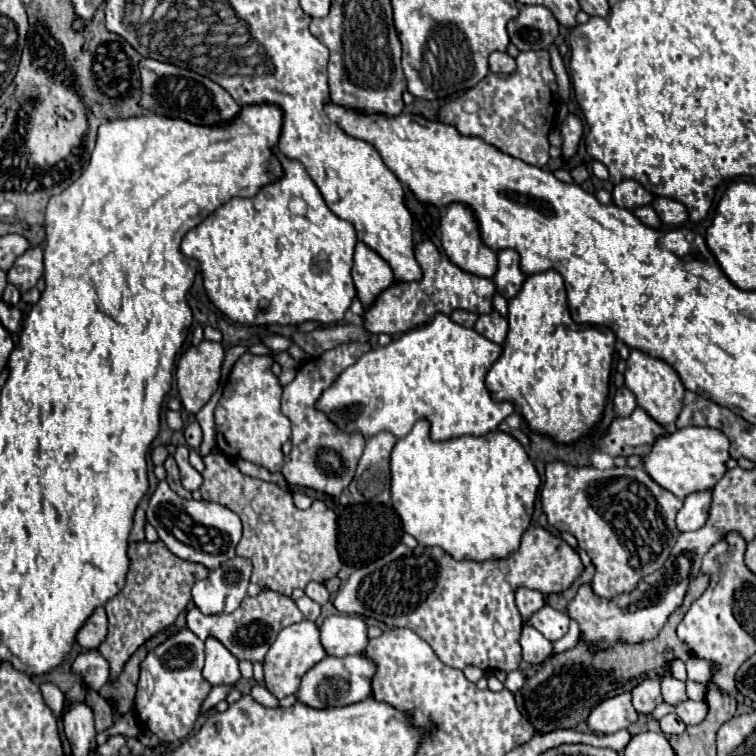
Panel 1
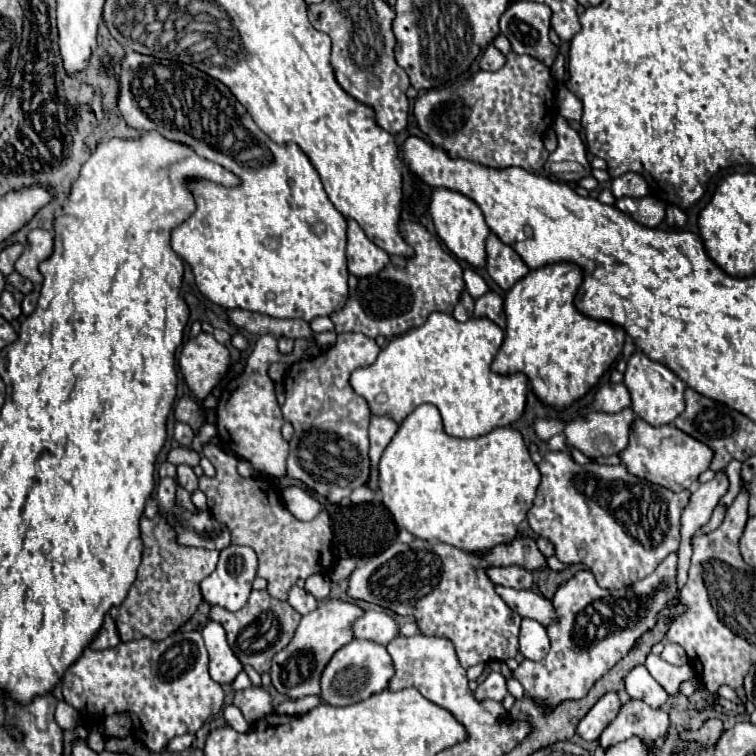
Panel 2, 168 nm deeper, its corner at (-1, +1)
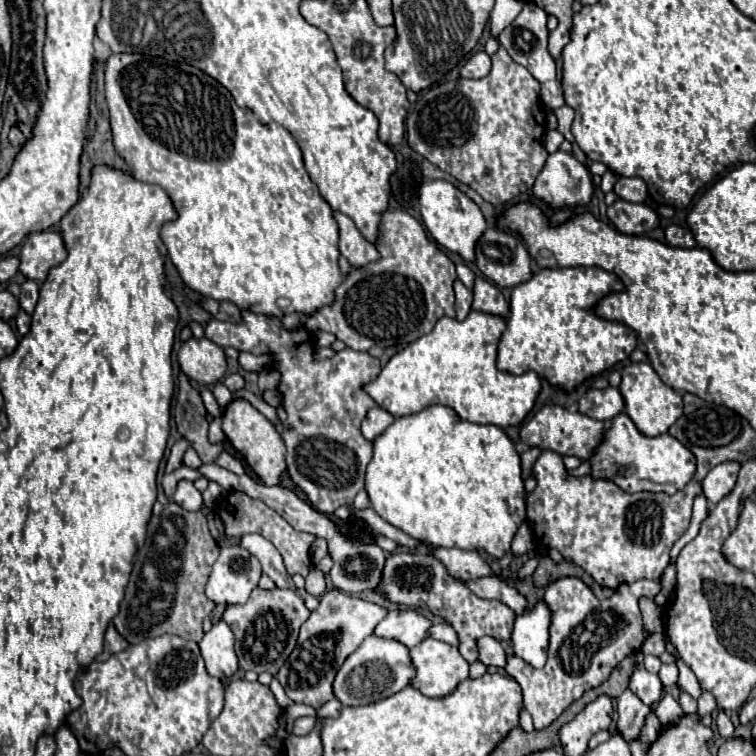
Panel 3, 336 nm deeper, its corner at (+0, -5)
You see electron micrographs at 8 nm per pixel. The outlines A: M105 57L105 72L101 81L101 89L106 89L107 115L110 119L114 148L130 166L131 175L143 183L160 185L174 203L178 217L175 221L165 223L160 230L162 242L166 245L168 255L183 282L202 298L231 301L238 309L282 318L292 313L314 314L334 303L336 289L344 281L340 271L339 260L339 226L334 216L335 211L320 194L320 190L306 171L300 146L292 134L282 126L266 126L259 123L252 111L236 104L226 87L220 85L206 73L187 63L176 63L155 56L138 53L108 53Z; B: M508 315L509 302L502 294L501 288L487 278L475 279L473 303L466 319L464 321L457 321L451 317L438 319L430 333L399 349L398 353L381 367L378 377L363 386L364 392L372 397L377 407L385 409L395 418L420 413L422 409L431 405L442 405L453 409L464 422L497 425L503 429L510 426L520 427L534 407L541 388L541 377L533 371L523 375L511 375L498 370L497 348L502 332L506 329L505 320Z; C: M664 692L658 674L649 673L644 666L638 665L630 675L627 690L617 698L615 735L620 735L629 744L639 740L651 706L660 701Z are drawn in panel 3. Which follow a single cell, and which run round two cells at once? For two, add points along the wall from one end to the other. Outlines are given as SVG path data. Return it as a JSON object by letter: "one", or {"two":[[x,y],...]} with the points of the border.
{"A":"one","B":{"two":[[471,310],[495,314],[505,319]]},"C":{"two":[[628,688],[639,698],[650,706]]}}

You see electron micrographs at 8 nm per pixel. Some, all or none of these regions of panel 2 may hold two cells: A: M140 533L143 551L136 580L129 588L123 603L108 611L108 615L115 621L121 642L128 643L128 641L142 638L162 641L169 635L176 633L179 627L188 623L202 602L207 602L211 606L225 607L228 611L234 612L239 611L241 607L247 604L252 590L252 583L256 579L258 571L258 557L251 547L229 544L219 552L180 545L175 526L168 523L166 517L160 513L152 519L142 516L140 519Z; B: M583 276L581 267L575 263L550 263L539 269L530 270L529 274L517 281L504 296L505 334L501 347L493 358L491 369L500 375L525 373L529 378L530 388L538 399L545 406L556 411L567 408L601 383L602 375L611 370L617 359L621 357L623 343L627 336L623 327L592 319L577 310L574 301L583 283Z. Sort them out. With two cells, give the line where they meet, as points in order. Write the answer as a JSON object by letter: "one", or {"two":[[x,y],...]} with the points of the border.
{"A":{"two":[[220,552],[215,568],[199,586],[204,601]]},"B":"one"}

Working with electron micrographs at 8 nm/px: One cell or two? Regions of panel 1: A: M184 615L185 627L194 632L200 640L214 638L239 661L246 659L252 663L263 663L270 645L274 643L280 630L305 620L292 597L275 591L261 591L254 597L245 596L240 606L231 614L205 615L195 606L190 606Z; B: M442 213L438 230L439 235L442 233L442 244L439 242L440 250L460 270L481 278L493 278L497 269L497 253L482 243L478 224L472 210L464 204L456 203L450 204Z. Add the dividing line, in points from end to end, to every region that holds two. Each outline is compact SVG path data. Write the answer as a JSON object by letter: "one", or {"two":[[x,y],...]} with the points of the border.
{"A":"one","B":"one"}

